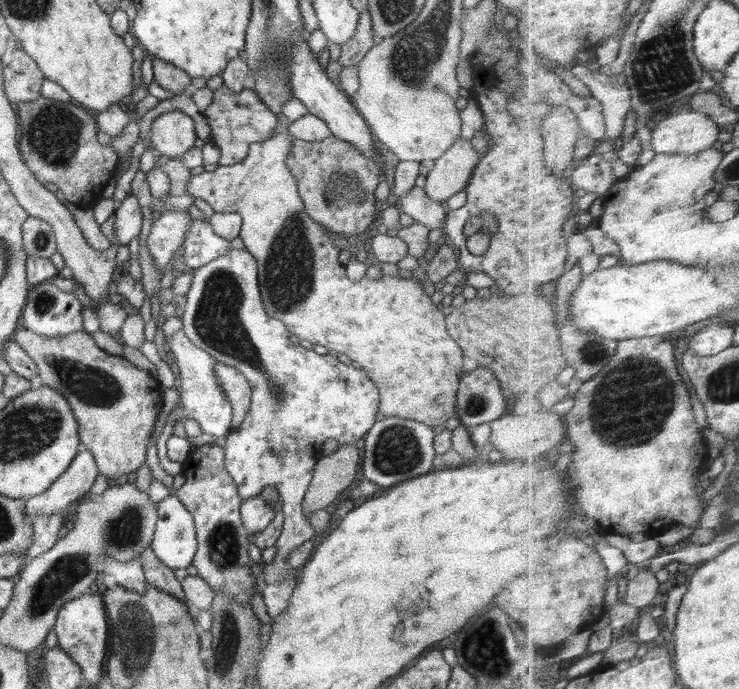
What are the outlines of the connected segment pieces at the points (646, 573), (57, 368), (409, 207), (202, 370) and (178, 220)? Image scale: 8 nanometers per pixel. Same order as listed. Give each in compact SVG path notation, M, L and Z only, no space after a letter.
M642 568L626 589L625 602L644 610L651 606L654 598L660 594L660 582L656 573L648 568Z
M17 330L13 340L34 359L44 385L54 387L68 399L72 413L78 421L80 442L93 454L99 474L118 482L131 479L146 462L146 448L155 430L155 422L161 411L163 386L150 373L140 370L122 356L112 355L100 349L85 330L72 332L62 338L44 338L32 330Z
M412 188L406 196L400 199L393 199L398 210L405 215L414 218L415 223L431 230L442 228L447 216L447 212L440 202L428 198L422 188Z
M182 329L172 333L168 343L176 358L178 370L180 370L179 396L182 396L180 404L184 408L185 417L194 420L203 434L214 436L214 438L228 436L233 431L230 426L233 412L230 399L226 397L214 373L214 366L218 362L206 351L192 343Z
M166 212L157 214L146 235L146 250L154 258L156 270L164 276L166 266L176 255L186 237L191 216L188 212Z

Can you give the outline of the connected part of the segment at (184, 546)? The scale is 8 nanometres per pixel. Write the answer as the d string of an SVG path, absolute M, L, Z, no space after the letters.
M169 494L156 504L158 518L152 550L164 565L174 570L186 570L193 565L197 551L194 518L174 494Z

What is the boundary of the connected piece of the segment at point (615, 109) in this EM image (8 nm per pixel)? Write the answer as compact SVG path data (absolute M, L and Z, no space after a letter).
M584 64L574 66L571 71L601 100L608 126L605 136L608 138L607 144L610 144L610 147L617 146L626 128L628 114L633 110L634 96L626 72L603 77L599 71L590 70Z

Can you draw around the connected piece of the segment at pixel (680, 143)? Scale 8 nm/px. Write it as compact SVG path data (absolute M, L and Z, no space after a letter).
M689 108L675 109L653 130L652 147L658 153L698 155L720 140L723 126L711 116Z

